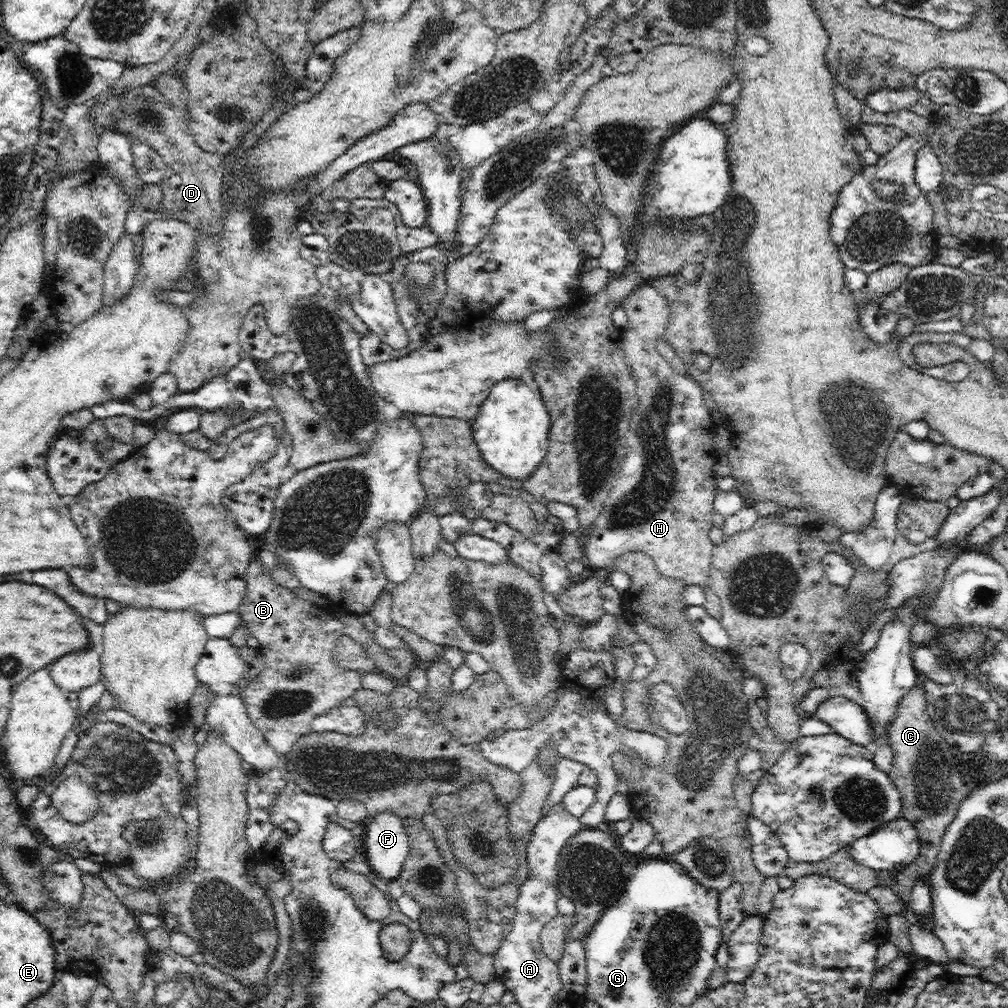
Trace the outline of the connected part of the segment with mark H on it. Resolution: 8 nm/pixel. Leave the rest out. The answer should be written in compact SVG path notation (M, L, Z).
M645 283L624 298L619 306L628 316L627 329L622 333L621 341L626 363L636 377L639 401L632 413L625 441L626 454L620 463L617 480L593 522L595 529L590 531L583 549L584 556L591 568L603 570L612 567L624 552L642 551L652 557L660 575L679 578L686 586L699 584L706 587L710 582L711 556L716 545L708 534L718 522L713 507L714 489L717 488L713 469L718 456L714 450L716 426L704 404L702 387L688 376L678 374L657 350L656 340L663 337L672 316L668 299Z

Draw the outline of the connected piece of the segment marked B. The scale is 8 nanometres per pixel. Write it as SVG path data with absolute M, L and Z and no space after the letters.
M258 548L251 551L250 565L246 572L246 596L238 612L250 635L260 641L260 651L264 656L264 669L246 682L242 690L242 701L248 717L265 736L266 744L277 756L286 756L296 741L311 731L312 721L321 714L332 710L339 702L352 697L362 686L363 672L344 669L333 660L336 640L345 634L344 623L338 616L328 615L323 607L309 603L307 599L296 597L288 588L273 581L273 570L267 570L258 561Z

